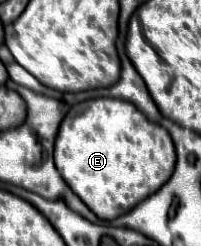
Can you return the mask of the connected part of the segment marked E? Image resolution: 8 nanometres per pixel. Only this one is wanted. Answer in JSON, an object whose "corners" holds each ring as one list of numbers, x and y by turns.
{"corners":[[112,97,80,101,60,123,54,163,68,187,100,219,112,221,152,195,172,175,176,153,164,127,152,123,132,103]]}

